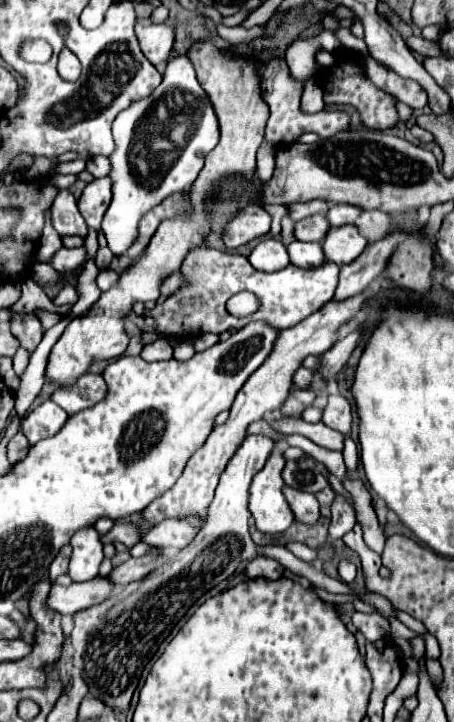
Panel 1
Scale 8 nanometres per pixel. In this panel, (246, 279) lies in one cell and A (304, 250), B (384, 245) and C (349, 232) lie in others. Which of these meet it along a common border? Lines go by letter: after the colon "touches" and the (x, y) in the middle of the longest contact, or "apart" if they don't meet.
A: touches (306, 268)
B: touches (337, 282)
C: touches (333, 262)

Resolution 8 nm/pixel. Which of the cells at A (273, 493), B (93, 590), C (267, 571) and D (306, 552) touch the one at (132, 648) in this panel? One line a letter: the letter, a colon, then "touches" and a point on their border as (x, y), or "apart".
A: touches (251, 482)
B: touches (94, 604)
C: touches (269, 557)
D: touches (296, 556)

